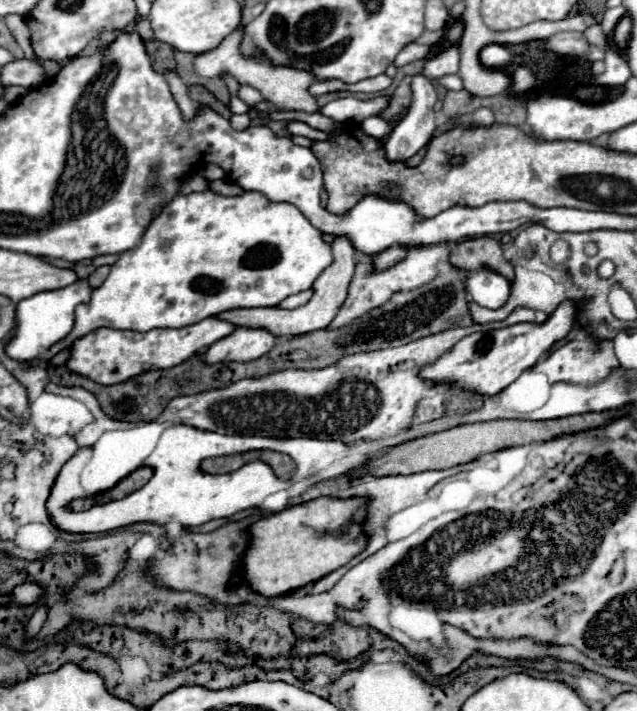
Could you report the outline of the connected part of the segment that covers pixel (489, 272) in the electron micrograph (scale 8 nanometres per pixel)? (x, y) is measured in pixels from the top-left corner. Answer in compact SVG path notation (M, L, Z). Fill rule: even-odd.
M479 268L477 272L465 272L465 292L473 302L485 308L501 308L509 298L509 280L493 268Z

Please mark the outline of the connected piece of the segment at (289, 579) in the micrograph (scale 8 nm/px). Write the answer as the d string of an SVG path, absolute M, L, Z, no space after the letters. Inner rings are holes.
M315 498L311 502L289 506L273 516L257 520L249 534L251 544L245 552L245 580L253 586L253 590L265 594L265 596L279 596L289 594L297 588L307 586L309 582L315 582L329 572L337 570L339 566L347 564L351 558L361 554L367 548L369 536L363 530L365 518L367 518L367 498Z

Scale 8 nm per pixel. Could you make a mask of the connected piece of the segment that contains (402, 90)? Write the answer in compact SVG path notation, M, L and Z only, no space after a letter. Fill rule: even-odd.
M403 78L403 82L397 86L397 90L389 96L387 108L379 112L379 118L387 120L391 126L395 126L407 114L409 104L411 104L411 78Z

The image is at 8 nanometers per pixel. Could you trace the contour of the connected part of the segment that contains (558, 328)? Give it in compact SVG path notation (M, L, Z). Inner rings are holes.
M565 300L541 324L521 322L501 330L475 332L463 338L451 352L443 354L433 366L427 366L423 370L423 376L439 384L445 382L445 384L455 384L467 390L477 390L483 394L497 394L509 382L517 380L523 370L535 366L537 360L543 358L555 342L563 340L575 324L577 324L577 304L573 300Z

